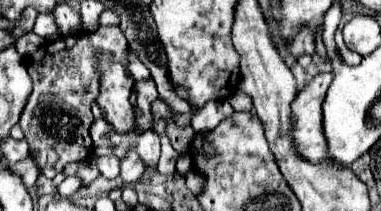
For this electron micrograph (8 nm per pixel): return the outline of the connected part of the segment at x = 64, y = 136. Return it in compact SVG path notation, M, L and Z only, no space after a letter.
M100 27L94 33L80 33L76 37L58 39L50 45L44 45L44 51L36 51L28 59L28 73L36 85L28 99L26 109L20 115L20 125L26 139L30 141L32 159L40 167L40 173L46 175L48 179L60 173L68 163L86 161L86 157L92 155L92 139L88 129L94 117L90 105L98 95L96 53L102 49L112 51L114 59L120 61L124 67L128 65L126 61L128 45L120 27Z

